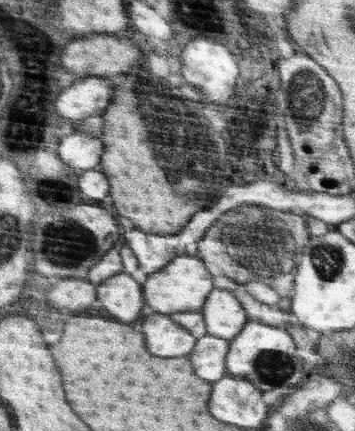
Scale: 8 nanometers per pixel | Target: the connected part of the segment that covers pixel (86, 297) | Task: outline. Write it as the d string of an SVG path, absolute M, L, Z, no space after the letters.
M64 278L58 281L48 293L46 301L58 311L82 311L88 309L98 296L98 286L87 278Z

